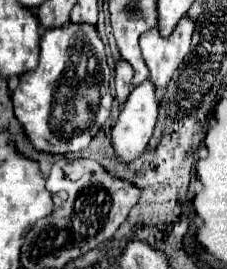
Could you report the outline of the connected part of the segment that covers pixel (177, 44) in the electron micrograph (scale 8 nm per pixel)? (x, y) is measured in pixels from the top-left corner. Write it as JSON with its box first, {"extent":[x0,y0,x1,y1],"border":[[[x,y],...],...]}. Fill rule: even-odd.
{"extent":[140,16,194,90],"border":[[[184,16],[176,24],[170,36],[162,36],[158,28],[148,30],[140,38],[140,48],[150,70],[150,80],[158,90],[166,88],[174,70],[182,64],[184,56],[190,52],[190,40],[194,32],[194,22]]]}

